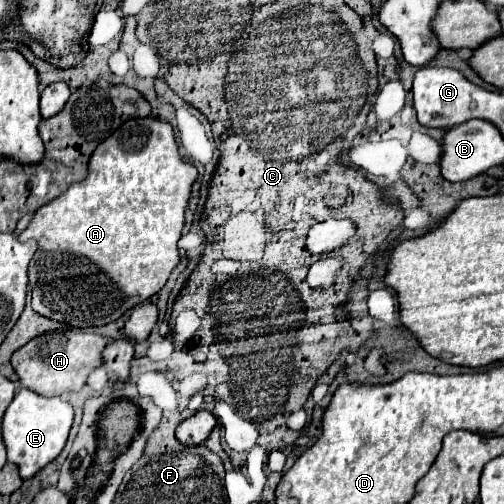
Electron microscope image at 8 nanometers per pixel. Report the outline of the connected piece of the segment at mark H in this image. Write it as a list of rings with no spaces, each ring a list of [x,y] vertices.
[[[79,330],[47,332],[19,348],[11,356],[11,366],[15,368],[21,384],[25,388],[35,390],[37,394],[53,396],[63,392],[77,392],[85,386],[87,376],[103,364],[103,348],[107,346],[107,342],[109,340],[105,336],[93,332]]]

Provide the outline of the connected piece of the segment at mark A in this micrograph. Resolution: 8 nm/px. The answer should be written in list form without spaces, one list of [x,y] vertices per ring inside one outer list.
[[[153,116],[123,122],[91,154],[87,178],[71,184],[59,198],[41,206],[29,228],[17,236],[19,240],[33,238],[39,244],[29,264],[33,310],[75,328],[105,326],[157,294],[181,262],[177,242],[185,226],[185,208],[197,176],[197,168],[181,160],[169,122]]]

